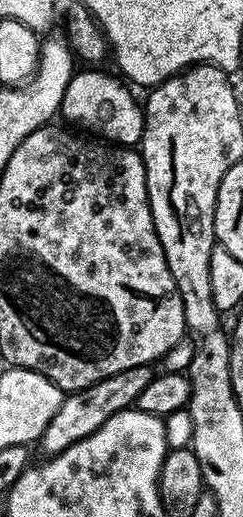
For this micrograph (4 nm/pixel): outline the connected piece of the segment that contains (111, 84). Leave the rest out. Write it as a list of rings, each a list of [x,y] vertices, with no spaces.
[[[102,69],[82,70],[75,73],[72,81],[68,81],[68,89],[64,89],[61,118],[66,118],[67,124],[75,123],[70,124],[75,128],[83,127],[78,129],[110,145],[141,144],[144,111],[139,100],[138,103],[134,100],[133,93],[129,91],[131,88],[117,74],[105,75],[98,71]]]

